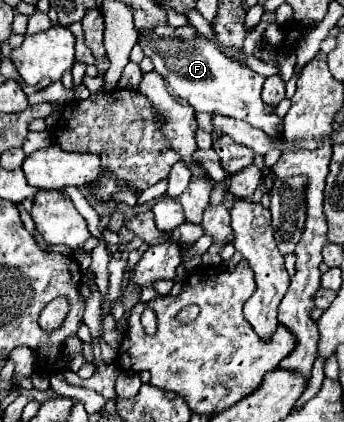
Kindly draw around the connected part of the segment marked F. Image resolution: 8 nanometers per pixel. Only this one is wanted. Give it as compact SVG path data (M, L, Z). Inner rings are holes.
M167 22L157 24L153 32L139 32L137 44L143 48L145 56L153 60L155 70L163 78L167 78L167 84L173 88L173 92L185 102L189 102L195 112L217 112L223 116L245 120L251 126L265 130L268 136L281 136L283 119L277 114L267 114L263 110L261 86L265 78L253 72L249 66L229 60L223 52L219 52L219 48L211 40L199 36L193 26L185 24L173 28Z

